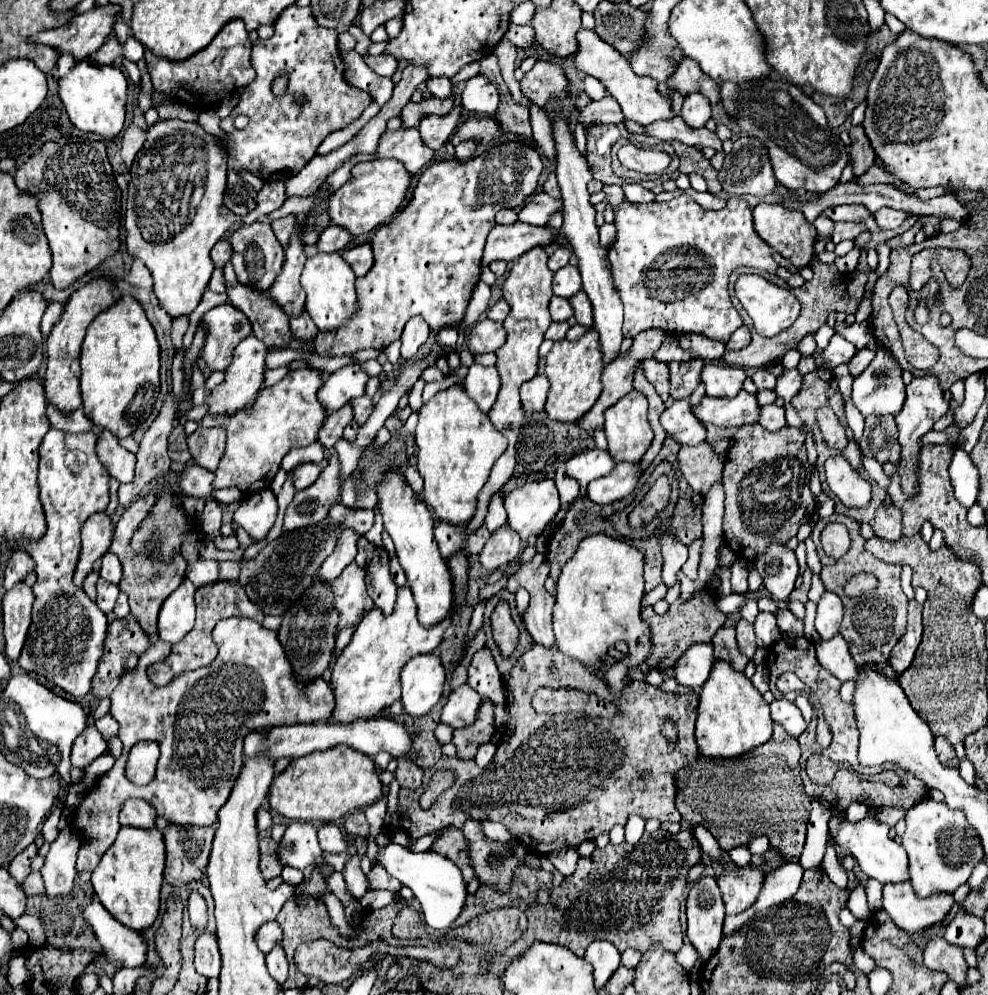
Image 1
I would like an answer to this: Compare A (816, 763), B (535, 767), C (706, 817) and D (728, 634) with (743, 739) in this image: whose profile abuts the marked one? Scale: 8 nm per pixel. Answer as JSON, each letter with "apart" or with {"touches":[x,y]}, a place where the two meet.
{"A":"apart","B":{"touches":[694,730]},"C":{"touches":[743,752]},"D":{"touches":[730,664]}}

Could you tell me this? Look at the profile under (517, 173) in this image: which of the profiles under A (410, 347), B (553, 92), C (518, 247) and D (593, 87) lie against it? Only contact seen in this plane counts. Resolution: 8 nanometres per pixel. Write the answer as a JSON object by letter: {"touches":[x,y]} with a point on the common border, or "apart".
{"A":{"touches":[410,318]},"B":"apart","C":{"touches":[485,244]},"D":"apart"}

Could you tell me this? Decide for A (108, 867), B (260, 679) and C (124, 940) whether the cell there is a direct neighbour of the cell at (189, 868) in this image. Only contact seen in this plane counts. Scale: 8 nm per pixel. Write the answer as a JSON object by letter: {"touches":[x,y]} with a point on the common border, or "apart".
{"A":{"touches":[165,856]},"B":{"touches":[192,824]},"C":"apart"}

